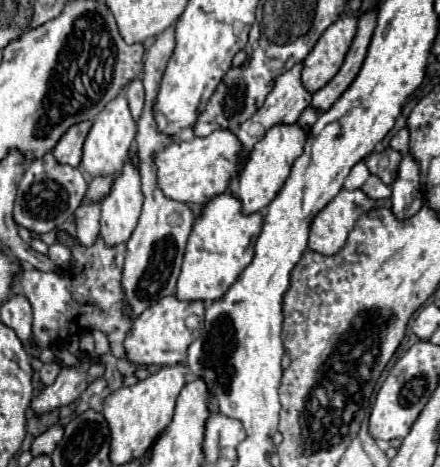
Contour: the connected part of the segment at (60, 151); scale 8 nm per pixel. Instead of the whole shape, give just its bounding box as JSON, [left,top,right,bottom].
[52,121,92,167]

